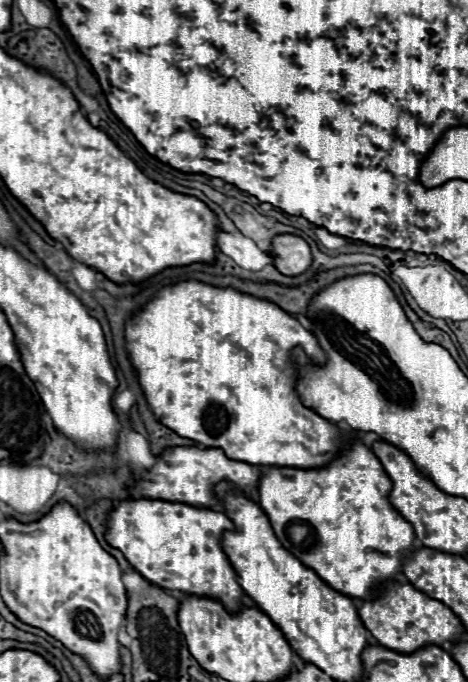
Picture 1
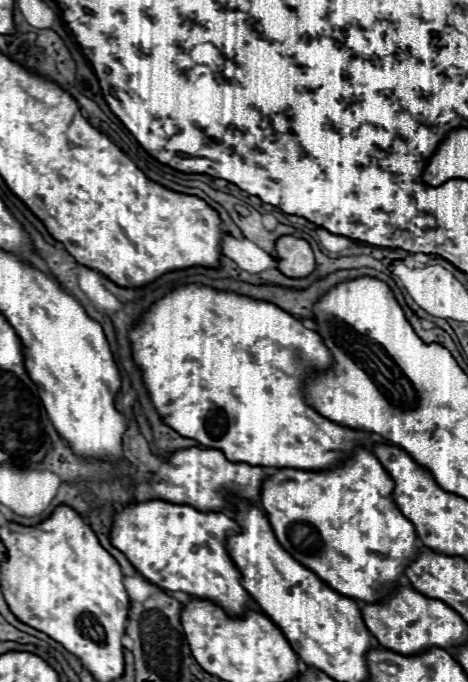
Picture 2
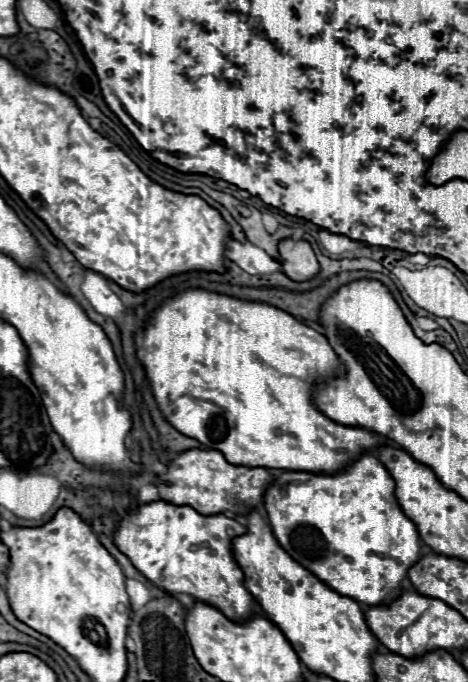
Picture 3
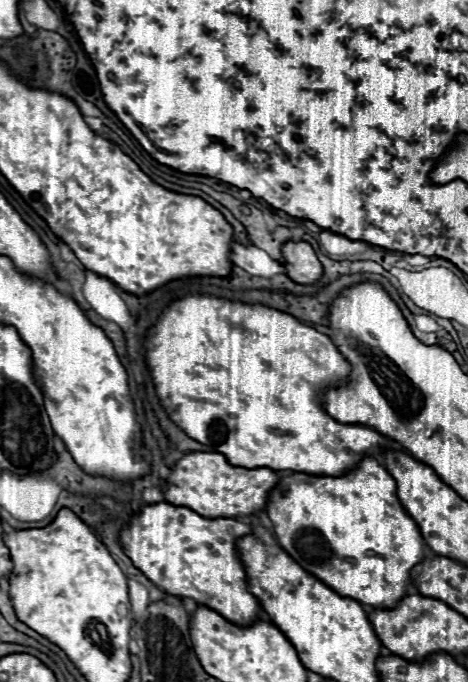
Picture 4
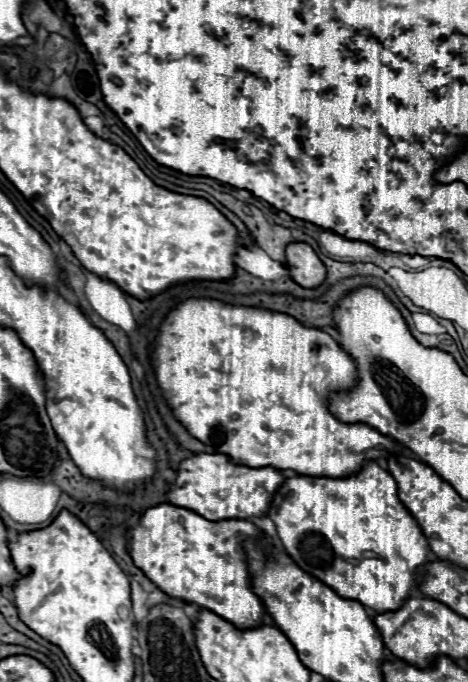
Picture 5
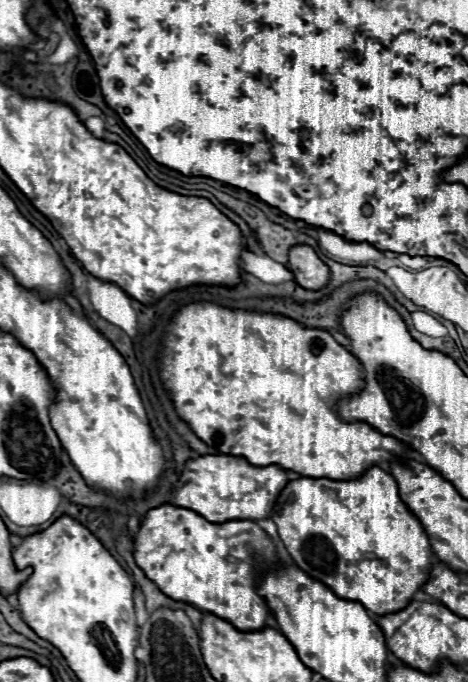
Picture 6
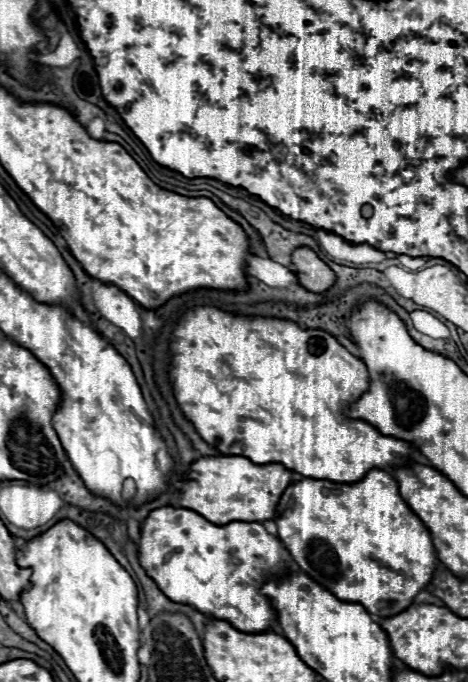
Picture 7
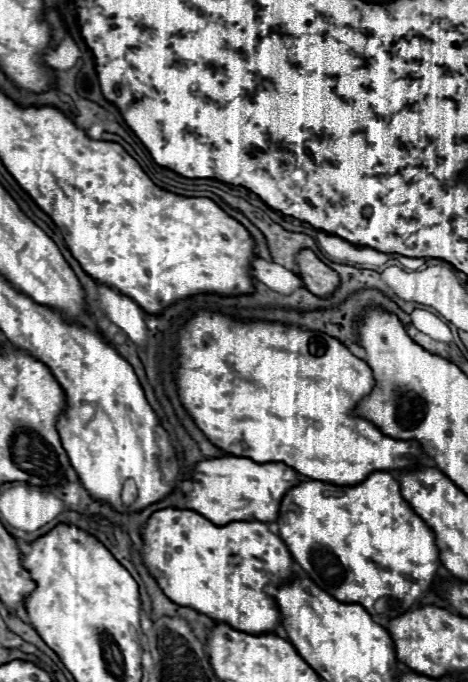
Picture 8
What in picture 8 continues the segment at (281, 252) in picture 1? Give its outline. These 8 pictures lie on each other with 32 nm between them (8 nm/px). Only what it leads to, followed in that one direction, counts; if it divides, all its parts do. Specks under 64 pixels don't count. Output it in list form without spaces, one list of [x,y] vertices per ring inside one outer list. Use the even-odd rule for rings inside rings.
[[[312,250],[298,252],[296,260],[298,260],[298,268],[300,268],[300,278],[306,286],[306,290],[310,290],[312,294],[316,294],[320,298],[328,298],[338,290],[338,286],[340,286],[338,272],[332,270],[330,266],[326,266]]]

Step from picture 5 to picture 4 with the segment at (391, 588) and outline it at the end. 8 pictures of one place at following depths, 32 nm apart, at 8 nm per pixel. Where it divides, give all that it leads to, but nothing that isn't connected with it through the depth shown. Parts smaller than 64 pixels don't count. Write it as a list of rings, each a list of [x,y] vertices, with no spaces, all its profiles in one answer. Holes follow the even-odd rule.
[[[364,458],[358,468],[338,478],[310,474],[282,476],[276,488],[270,492],[266,512],[274,524],[282,548],[306,572],[314,574],[340,596],[354,598],[378,610],[394,608],[408,594],[408,586],[412,584],[410,572],[426,558],[426,540],[422,538],[418,524],[400,504],[394,478],[374,458]]]

